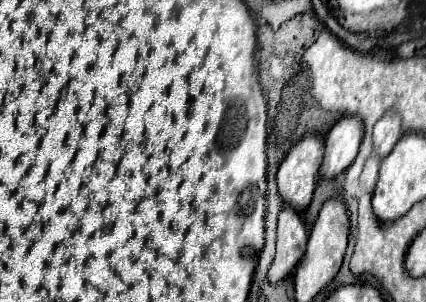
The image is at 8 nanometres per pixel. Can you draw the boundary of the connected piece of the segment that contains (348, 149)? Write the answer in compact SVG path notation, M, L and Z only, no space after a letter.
M358 116L340 118L326 134L324 140L326 152L324 152L324 162L320 166L320 176L336 178L338 174L346 172L358 154L362 136L364 136L364 128Z

